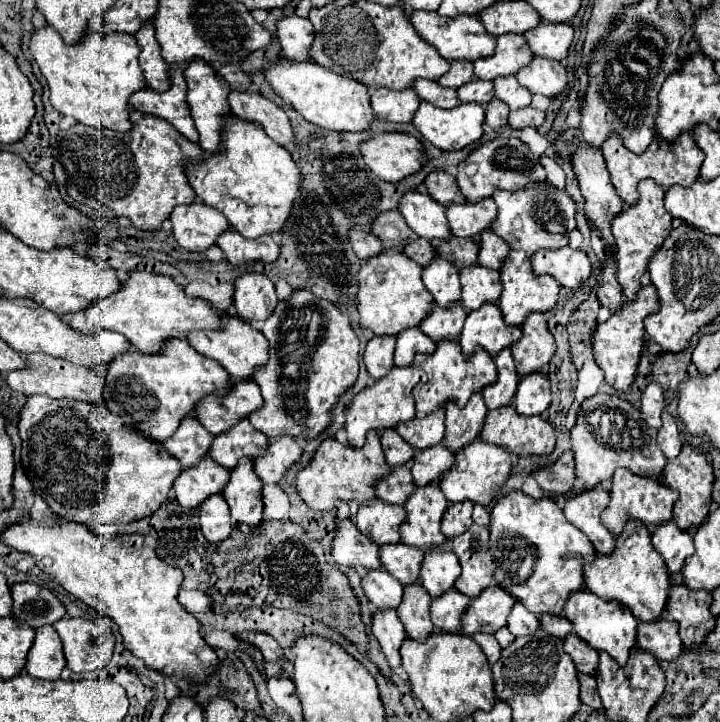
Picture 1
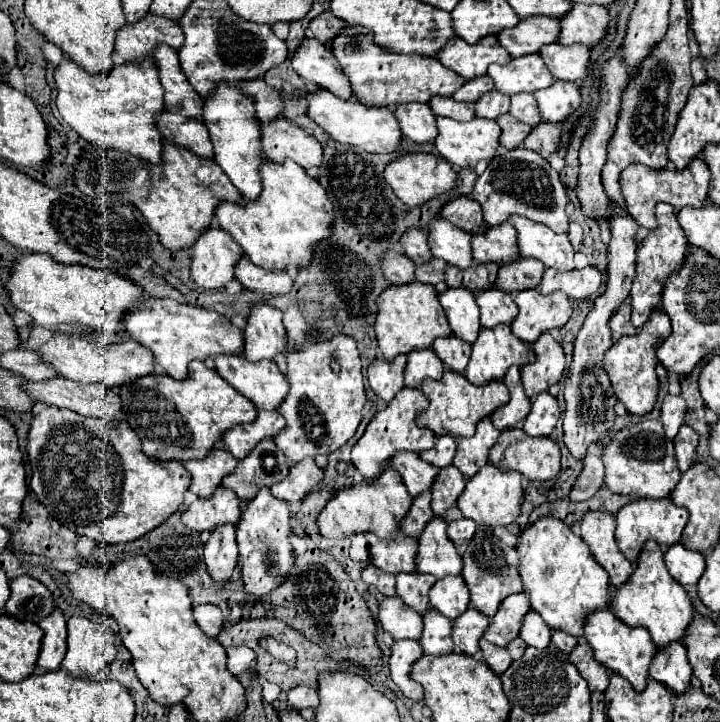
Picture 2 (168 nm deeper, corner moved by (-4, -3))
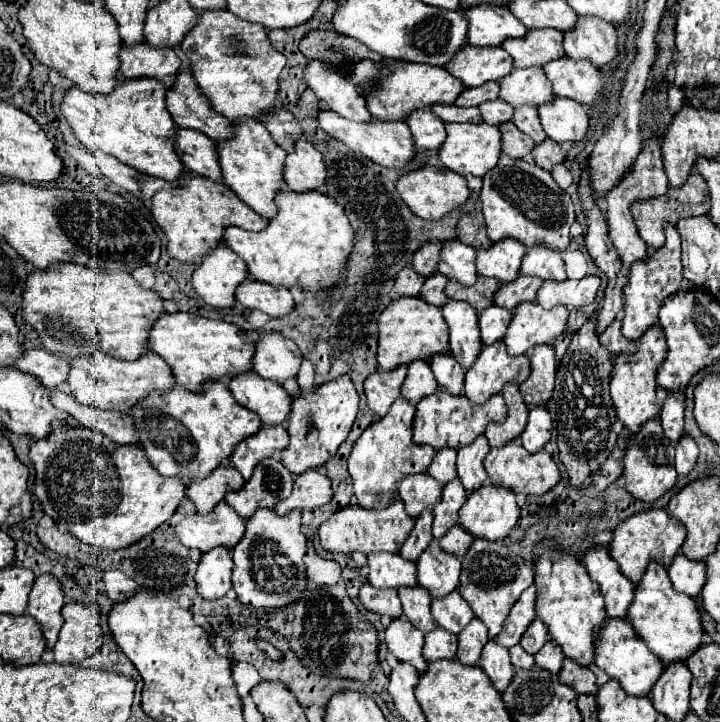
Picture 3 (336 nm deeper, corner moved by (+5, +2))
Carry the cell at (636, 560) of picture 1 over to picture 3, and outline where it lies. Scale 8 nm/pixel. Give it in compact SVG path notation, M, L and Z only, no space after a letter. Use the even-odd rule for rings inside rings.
M649 562L641 582L635 586L627 620L649 646L649 650L653 650L653 654L661 658L663 664L685 662L701 644L703 626L695 600L673 590L667 570L659 562Z

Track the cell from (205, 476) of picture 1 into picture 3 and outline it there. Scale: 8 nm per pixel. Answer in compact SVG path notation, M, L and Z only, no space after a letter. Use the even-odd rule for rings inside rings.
M219 502L209 514L185 516L175 532L187 548L197 548L199 552L215 546L233 548L245 532L245 520L227 502Z

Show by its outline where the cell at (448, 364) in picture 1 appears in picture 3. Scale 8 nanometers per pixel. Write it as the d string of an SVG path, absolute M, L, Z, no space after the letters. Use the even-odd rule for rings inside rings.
M437 388L435 394L421 398L421 402L417 404L417 412L413 420L413 440L417 444L429 444L433 448L449 446L457 450L465 444L471 444L479 434L483 434L489 422L503 422L505 414L507 414L507 406L501 394L495 394L493 398L489 398L489 402L477 406L477 404L471 404L465 398L465 394L453 396L447 390Z

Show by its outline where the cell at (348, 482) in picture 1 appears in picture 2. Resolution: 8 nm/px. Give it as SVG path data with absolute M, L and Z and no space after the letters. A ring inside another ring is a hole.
M388 467L386 473L380 475L380 479L376 479L372 485L364 483L362 487L348 487L338 491L326 505L326 509L318 515L318 529L322 537L328 539L346 539L350 535L356 533L368 533L372 531L374 535L378 535L380 539L392 539L396 537L396 533L400 531L400 523L402 519L408 515L410 511L410 495L400 479L400 475Z

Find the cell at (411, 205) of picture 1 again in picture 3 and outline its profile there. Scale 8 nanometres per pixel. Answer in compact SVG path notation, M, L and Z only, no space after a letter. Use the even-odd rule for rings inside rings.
M461 240L443 242L441 248L441 262L437 270L447 278L455 278L465 286L475 284L477 268L475 268L475 252L471 246L465 246Z

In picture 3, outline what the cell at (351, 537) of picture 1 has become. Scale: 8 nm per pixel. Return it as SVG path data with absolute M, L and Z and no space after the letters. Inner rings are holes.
M365 582L359 590L359 600L367 610L373 610L377 614L385 614L389 618L401 616L401 602L397 596L397 590L377 590Z

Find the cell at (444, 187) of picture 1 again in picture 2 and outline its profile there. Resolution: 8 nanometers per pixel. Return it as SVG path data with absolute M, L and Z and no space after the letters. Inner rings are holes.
M458 197L446 203L442 209L442 217L470 235L478 235L488 229L482 217L482 207L470 197Z

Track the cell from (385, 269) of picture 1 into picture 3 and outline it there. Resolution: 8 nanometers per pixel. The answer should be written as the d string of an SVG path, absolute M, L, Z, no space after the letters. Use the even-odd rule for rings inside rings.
M401 296L393 300L377 320L379 328L379 352L377 362L383 370L393 370L399 364L409 364L417 358L429 360L437 352L449 350L449 332L447 322L441 316L441 310L423 298Z

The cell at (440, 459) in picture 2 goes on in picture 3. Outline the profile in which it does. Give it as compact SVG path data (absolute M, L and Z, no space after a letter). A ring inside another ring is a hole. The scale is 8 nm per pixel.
M435 450L435 456L433 456L433 462L429 464L429 474L441 482L441 484L447 484L449 480L453 480L457 476L455 472L455 456L457 452L455 450Z

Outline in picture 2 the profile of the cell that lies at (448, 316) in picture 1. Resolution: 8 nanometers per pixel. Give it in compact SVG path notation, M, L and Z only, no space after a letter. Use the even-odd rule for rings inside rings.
M452 335L450 339L436 339L432 349L438 355L438 359L444 363L444 367L464 375L464 369L470 361L470 345L462 343L462 339Z

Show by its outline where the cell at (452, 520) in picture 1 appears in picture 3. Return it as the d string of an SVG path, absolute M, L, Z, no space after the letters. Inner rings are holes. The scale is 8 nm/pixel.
M457 524L457 526L451 526L451 528L445 532L445 536L441 538L439 546L441 546L445 552L451 552L451 554L455 554L455 556L461 558L461 556L467 552L467 548L469 548L471 542L473 542L473 536L471 536L467 530L461 530L461 526Z

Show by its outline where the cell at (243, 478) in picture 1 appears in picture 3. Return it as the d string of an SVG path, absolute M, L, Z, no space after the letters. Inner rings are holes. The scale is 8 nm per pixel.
M257 510L253 512L253 518L247 522L247 530L233 546L233 590L243 604L251 604L255 608L279 608L289 602L295 602L301 598L301 592L305 590L305 566L303 566L303 554L307 550L307 538L301 532L301 510L293 510L285 516L279 516L275 510Z

